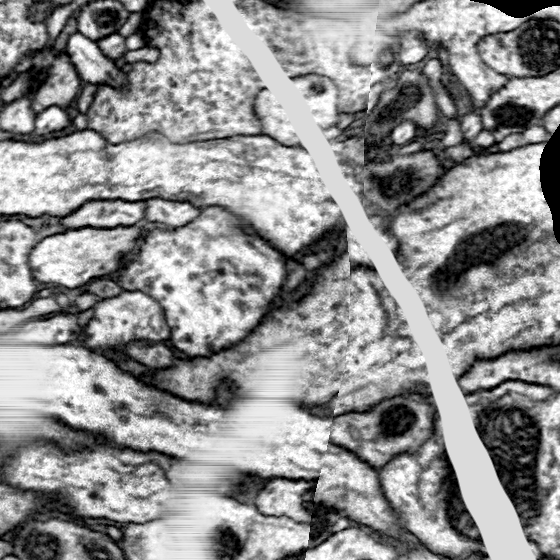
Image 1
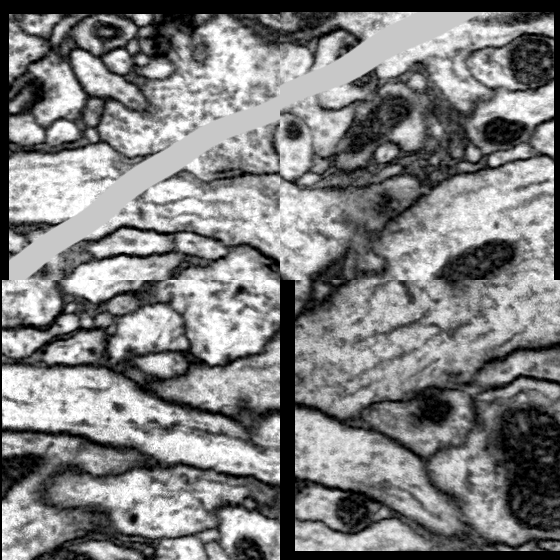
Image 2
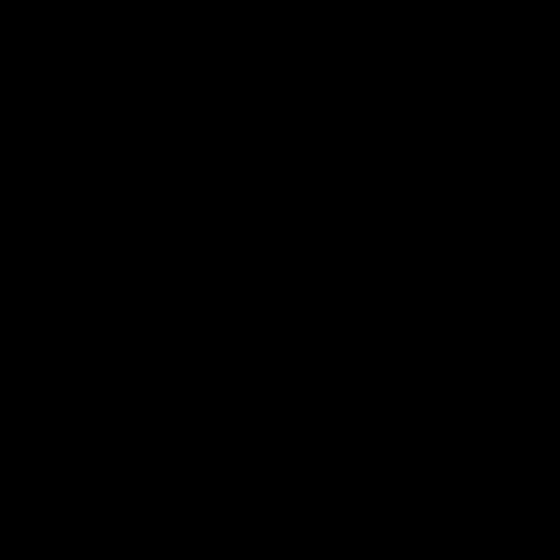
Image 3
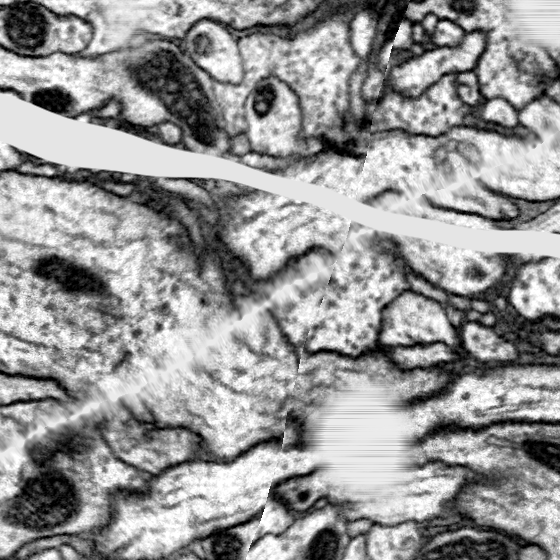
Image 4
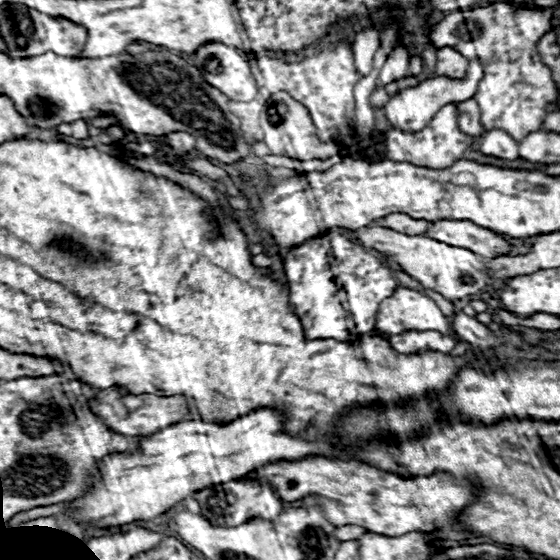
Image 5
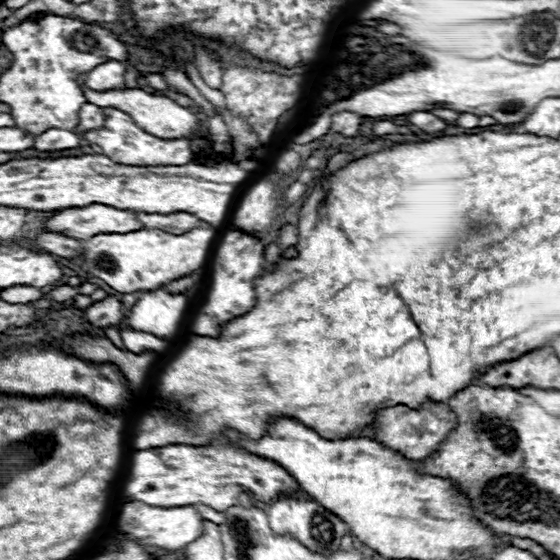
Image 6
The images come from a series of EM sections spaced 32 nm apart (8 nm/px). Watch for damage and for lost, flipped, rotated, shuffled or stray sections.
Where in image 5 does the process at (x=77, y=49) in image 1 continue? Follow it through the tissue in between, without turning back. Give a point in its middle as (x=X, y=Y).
(x=413, y=108)

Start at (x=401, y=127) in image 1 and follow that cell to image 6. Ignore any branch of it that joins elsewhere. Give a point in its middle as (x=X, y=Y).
(x=345, y=123)

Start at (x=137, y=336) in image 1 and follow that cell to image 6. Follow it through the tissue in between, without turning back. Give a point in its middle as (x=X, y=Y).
(x=166, y=316)

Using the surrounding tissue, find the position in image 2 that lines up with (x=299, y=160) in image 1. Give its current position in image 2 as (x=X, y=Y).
(x=304, y=197)

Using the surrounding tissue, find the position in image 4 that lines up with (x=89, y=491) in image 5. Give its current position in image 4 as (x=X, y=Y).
(x=94, y=523)

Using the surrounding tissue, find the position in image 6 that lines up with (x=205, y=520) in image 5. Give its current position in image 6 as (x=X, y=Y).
(x=337, y=550)

